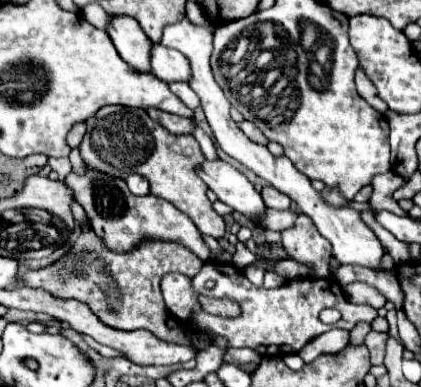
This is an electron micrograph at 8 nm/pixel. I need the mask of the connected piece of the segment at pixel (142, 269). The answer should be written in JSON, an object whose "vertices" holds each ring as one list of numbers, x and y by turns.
{"vertices":[[82,224,82,234,70,248,66,256,56,260,50,266,28,270,22,280,28,288,42,288,54,298,62,300,80,300,90,306,90,310,110,328,116,330,148,330,156,338,174,344,190,344,190,336,184,330,172,330,166,326,168,310,160,294,160,278,168,272,198,274,202,260,190,252,184,244,148,240,140,242,126,254,106,250,106,244,100,236,94,234,92,224]]}

